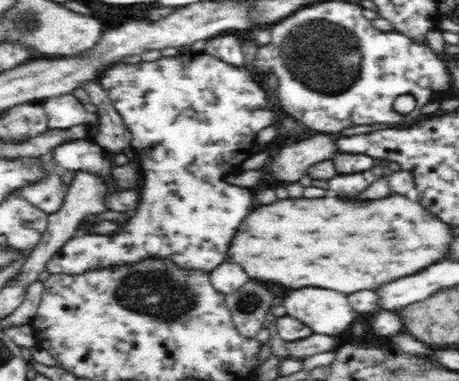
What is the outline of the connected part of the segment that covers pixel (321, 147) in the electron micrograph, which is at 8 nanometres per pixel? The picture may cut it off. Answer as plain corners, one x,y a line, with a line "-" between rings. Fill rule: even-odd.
318,134
312,140
302,140
302,142
296,142
294,146
282,148
274,156
274,160
266,166
268,178
272,182
282,182
282,184
300,180
302,174
306,174
314,162
320,162
332,156
334,156
332,140
324,134

